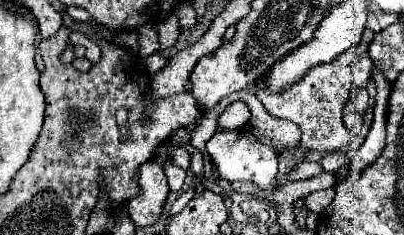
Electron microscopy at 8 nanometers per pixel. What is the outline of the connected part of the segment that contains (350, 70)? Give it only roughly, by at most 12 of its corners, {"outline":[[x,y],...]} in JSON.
{"outline":[[359,45],[313,67],[283,93],[255,89],[275,119],[299,123],[283,147],[335,153],[349,145],[343,107],[367,87],[373,63]]}

